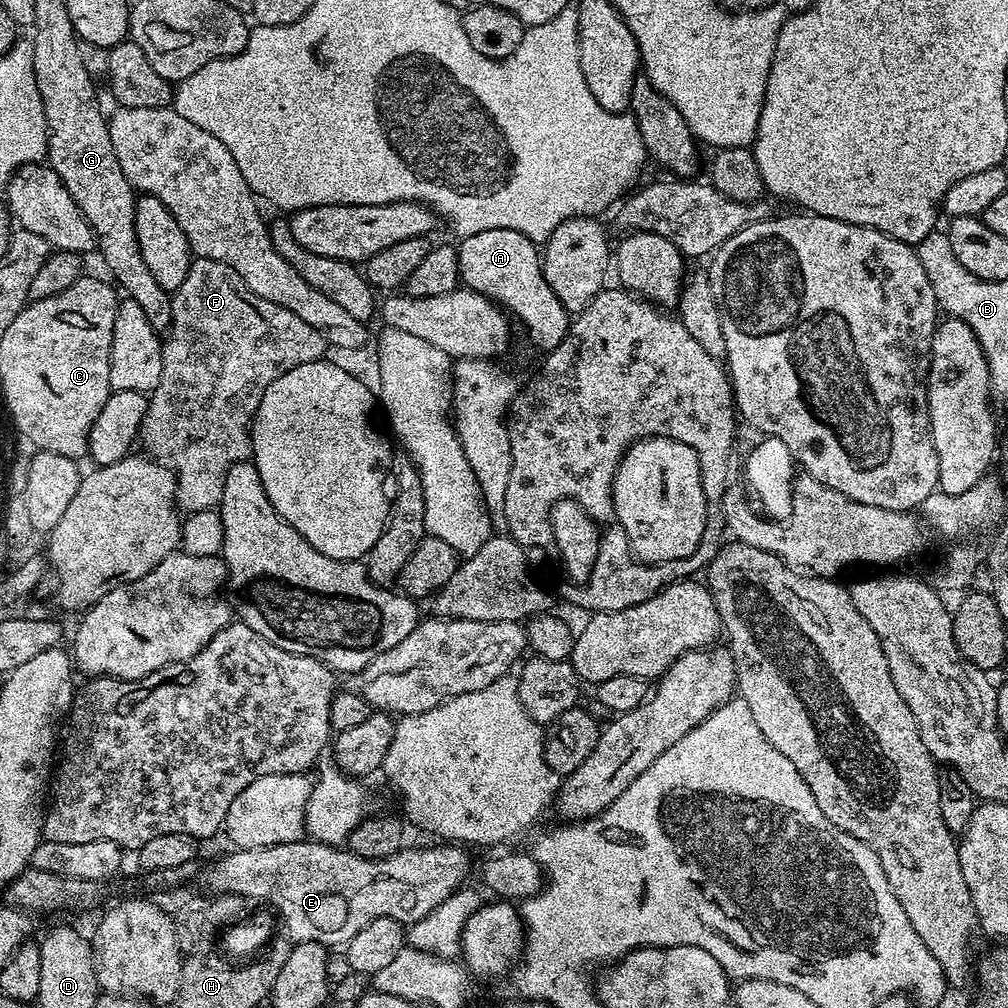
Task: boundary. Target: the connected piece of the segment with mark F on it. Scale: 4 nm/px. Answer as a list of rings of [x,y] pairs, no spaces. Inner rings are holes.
[[[193,259],[190,270],[186,274],[186,282],[178,286],[176,292],[171,293],[172,298],[172,323],[166,329],[166,335],[162,340],[162,378],[158,378],[158,386],[148,396],[148,409],[146,418],[142,418],[142,426],[138,437],[139,443],[144,443],[143,451],[151,459],[159,460],[169,465],[173,472],[176,473],[176,503],[185,513],[201,512],[216,508],[222,498],[222,486],[226,482],[226,470],[238,462],[249,459],[252,454],[252,420],[256,416],[258,406],[262,402],[262,394],[266,394],[266,386],[274,382],[286,370],[294,370],[294,366],[302,366],[306,362],[325,359],[326,342],[314,326],[306,326],[298,314],[290,314],[282,306],[274,302],[266,302],[266,298],[258,298],[242,282],[242,278],[228,264],[223,264],[217,260]]]

